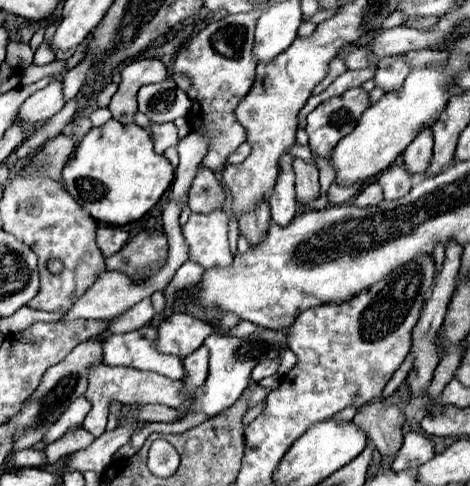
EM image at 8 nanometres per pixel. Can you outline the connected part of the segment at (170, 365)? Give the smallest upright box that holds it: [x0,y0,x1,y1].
[102,326,186,380]

